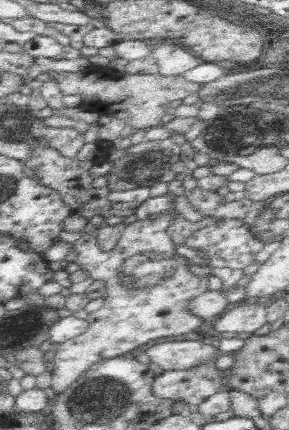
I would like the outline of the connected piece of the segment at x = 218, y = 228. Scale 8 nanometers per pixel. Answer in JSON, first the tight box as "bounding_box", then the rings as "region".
{"bounding_box":[185,219,265,270],"region":[[[226,219],[225,221],[218,221],[215,226],[207,226],[202,228],[202,230],[194,231],[185,245],[197,251],[200,257],[202,257],[200,252],[207,253],[207,258],[203,258],[206,260],[207,265],[220,269],[243,270],[250,264],[255,264],[256,254],[264,248],[265,244],[255,239],[251,228],[241,220]]]}

